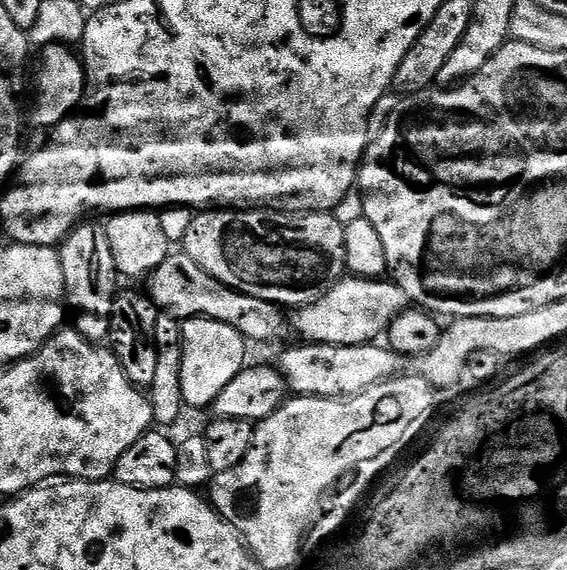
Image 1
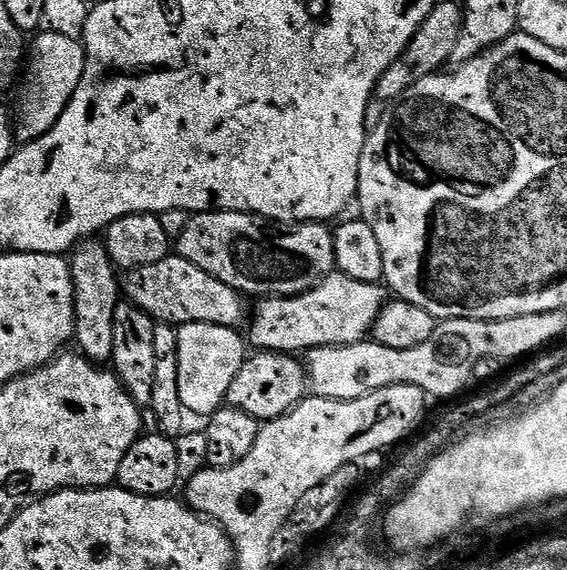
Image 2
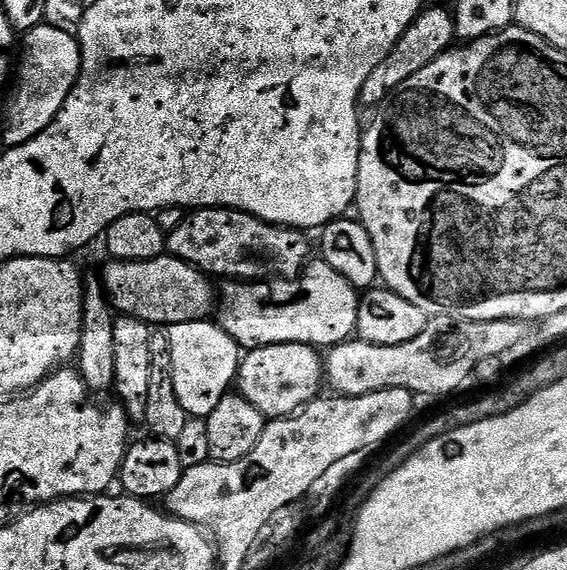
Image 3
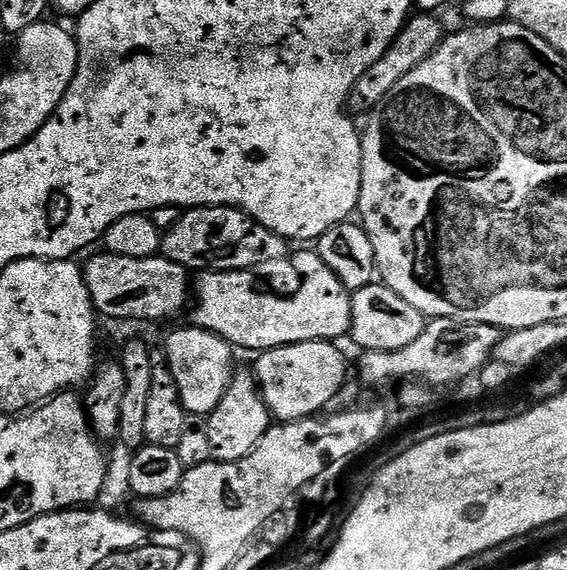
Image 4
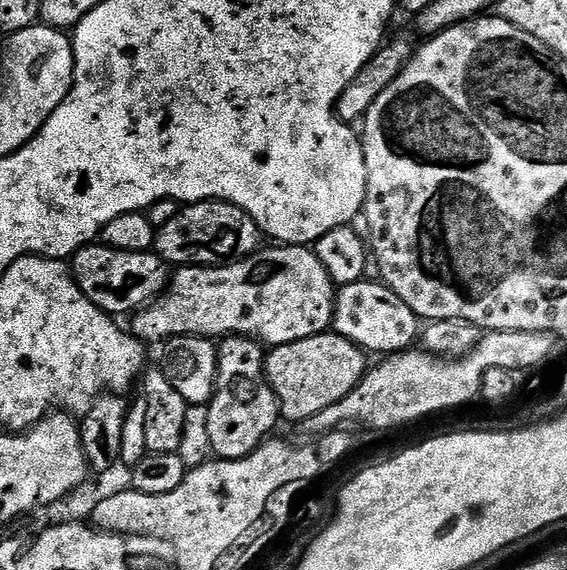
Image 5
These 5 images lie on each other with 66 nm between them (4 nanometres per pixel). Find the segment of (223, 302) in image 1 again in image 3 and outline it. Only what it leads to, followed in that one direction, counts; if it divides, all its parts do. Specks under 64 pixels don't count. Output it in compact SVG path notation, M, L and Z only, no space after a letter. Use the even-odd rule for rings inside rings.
M165 254L146 262L109 259L107 263L102 275L104 292L121 316L133 316L153 326L171 326L209 319L217 307L218 292L212 289L213 281L177 256Z

